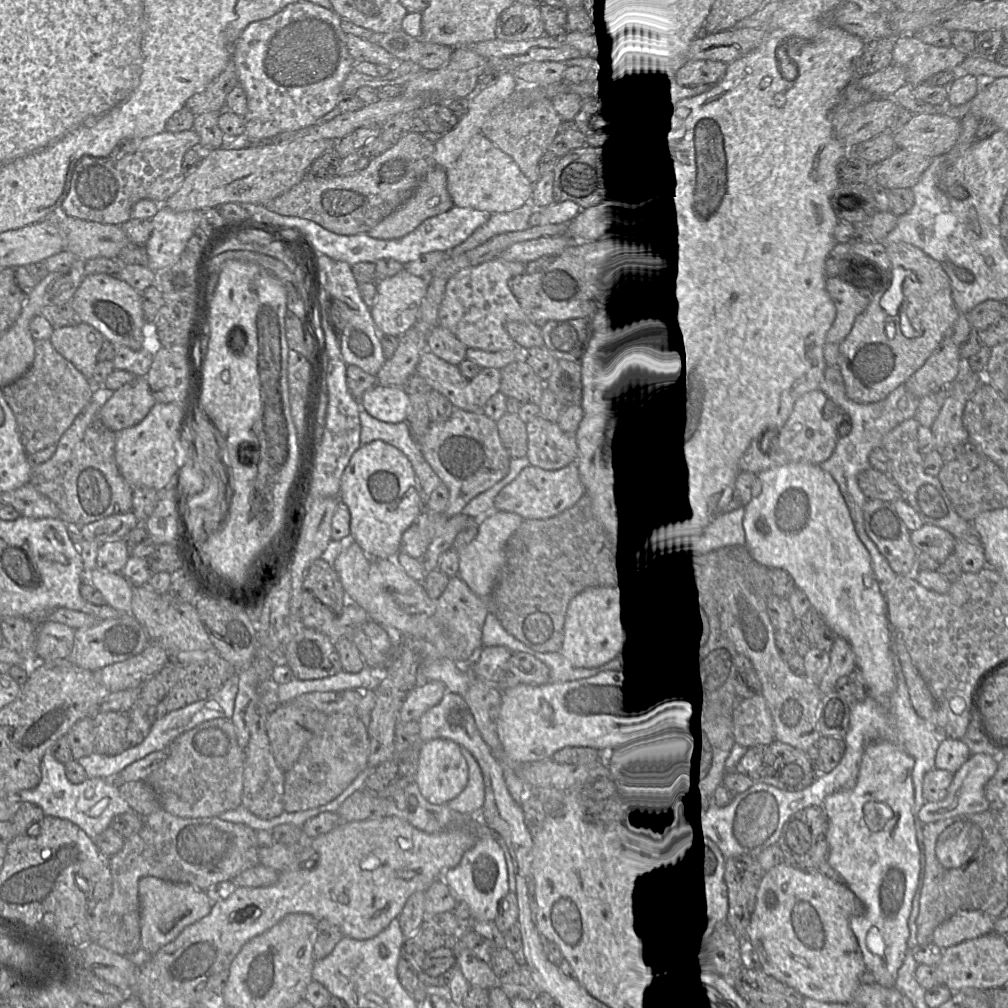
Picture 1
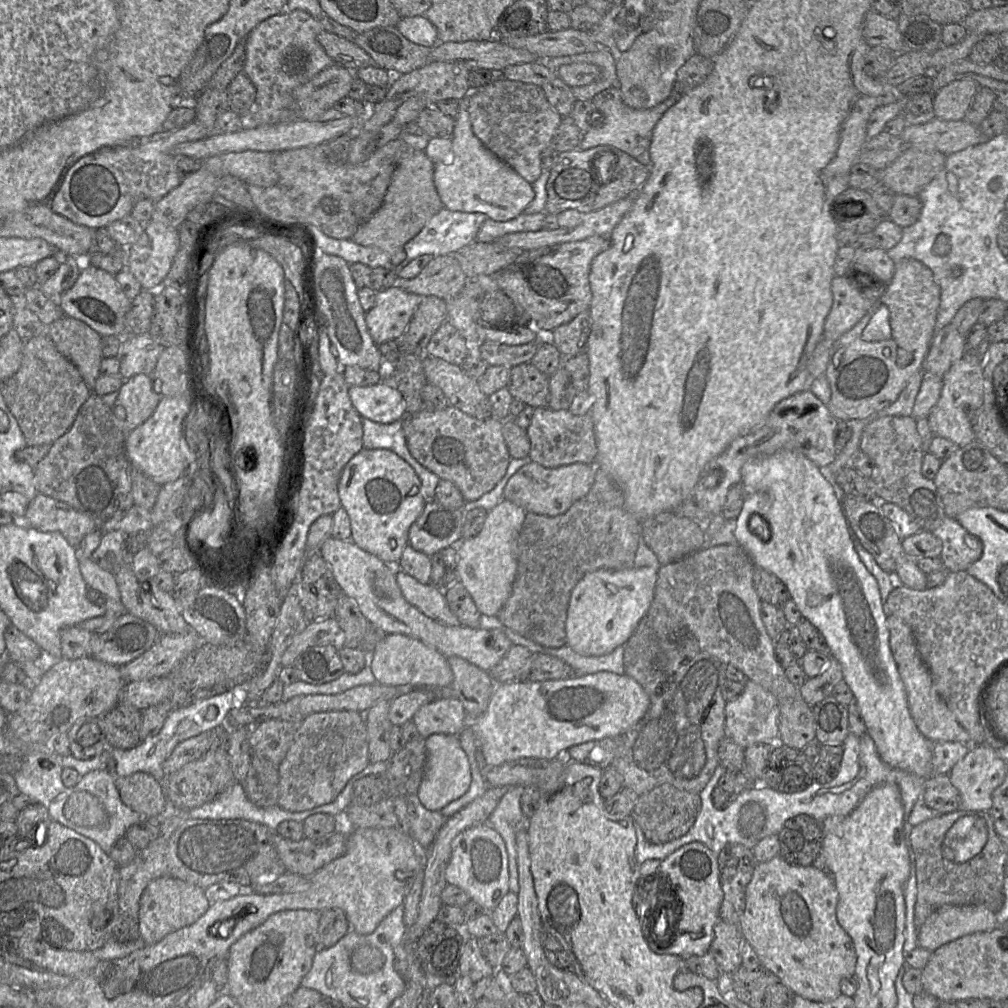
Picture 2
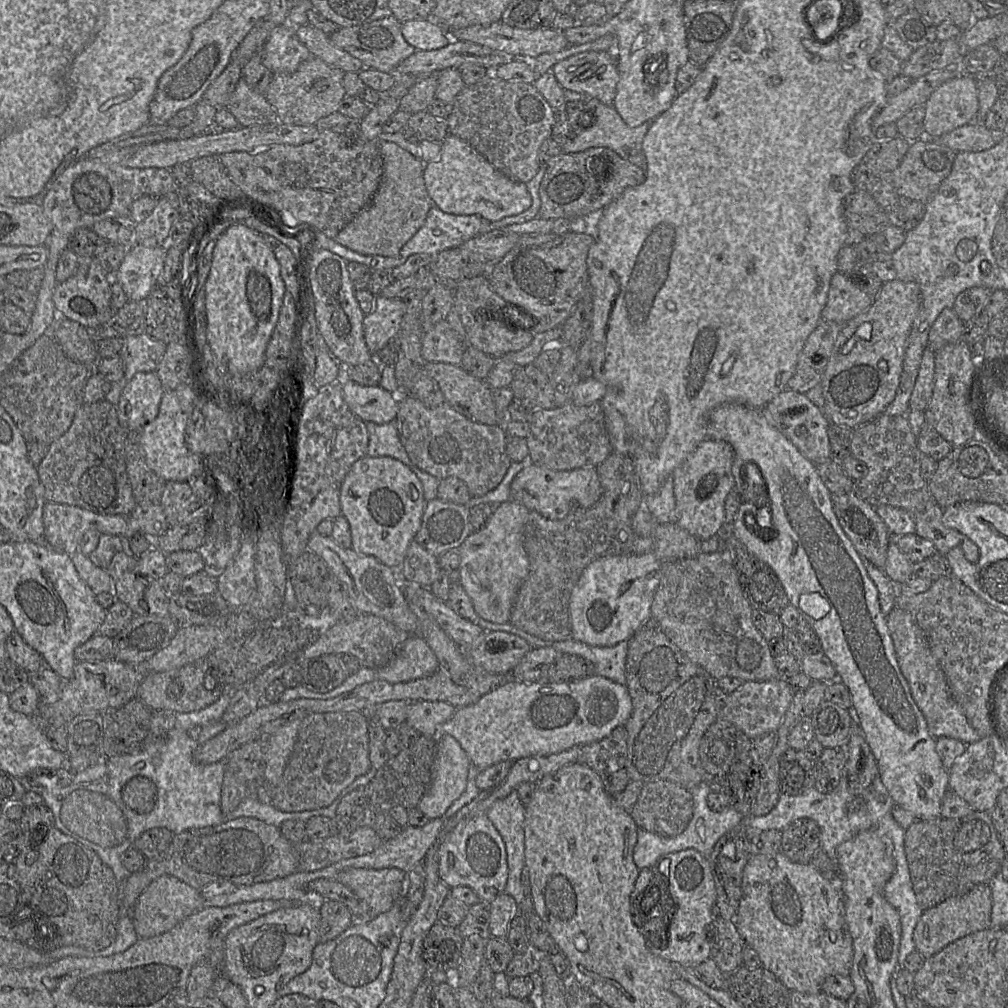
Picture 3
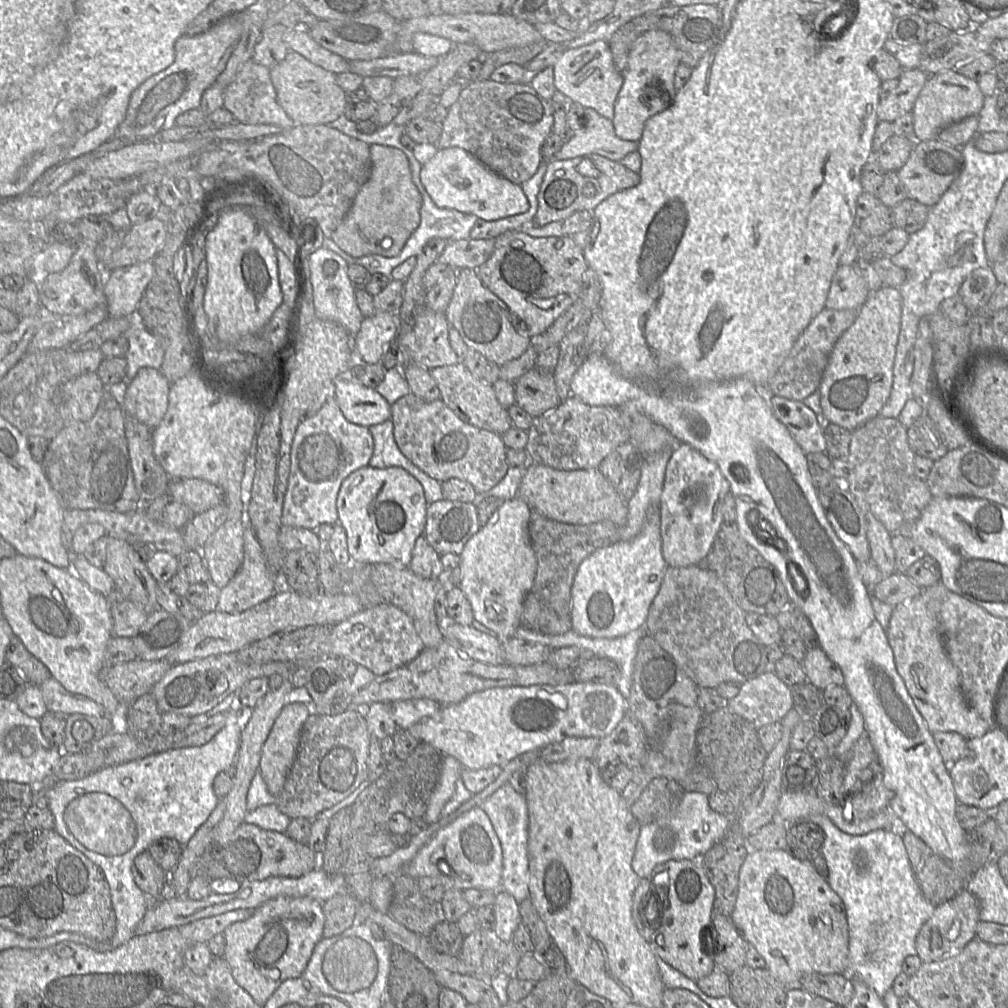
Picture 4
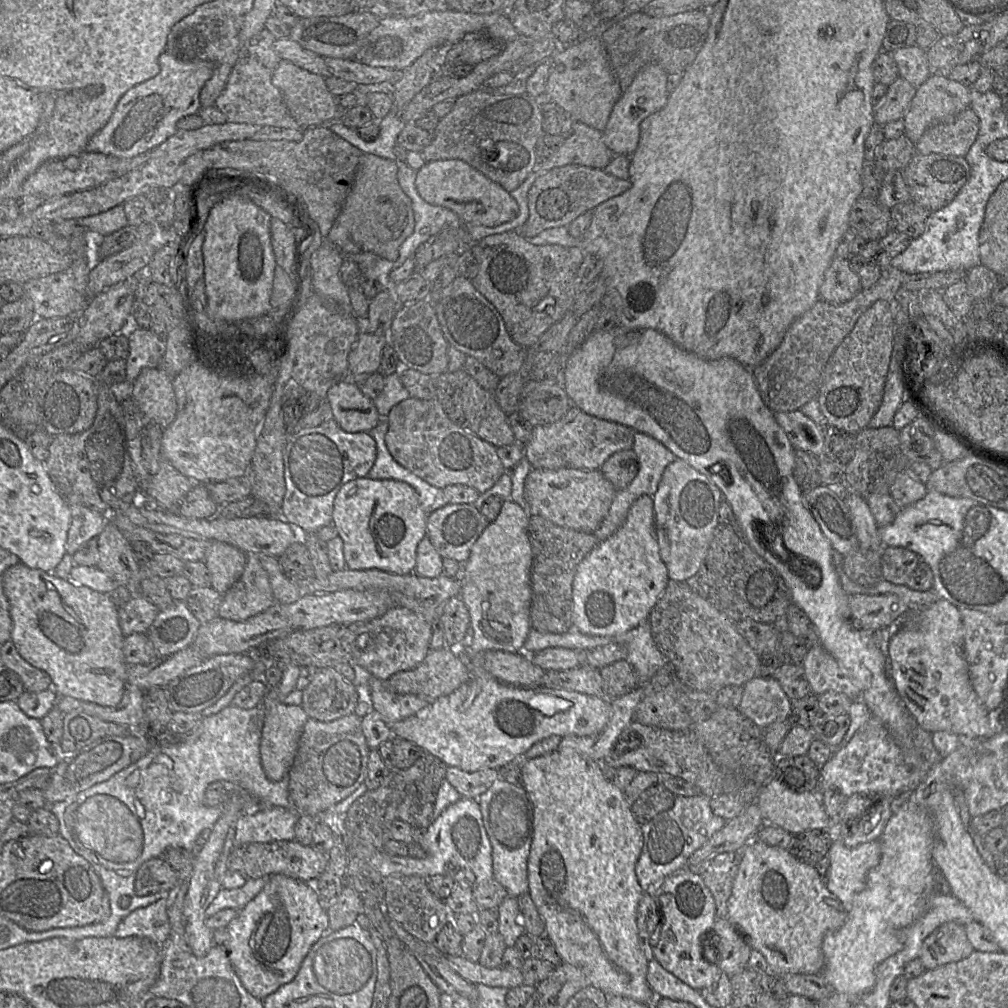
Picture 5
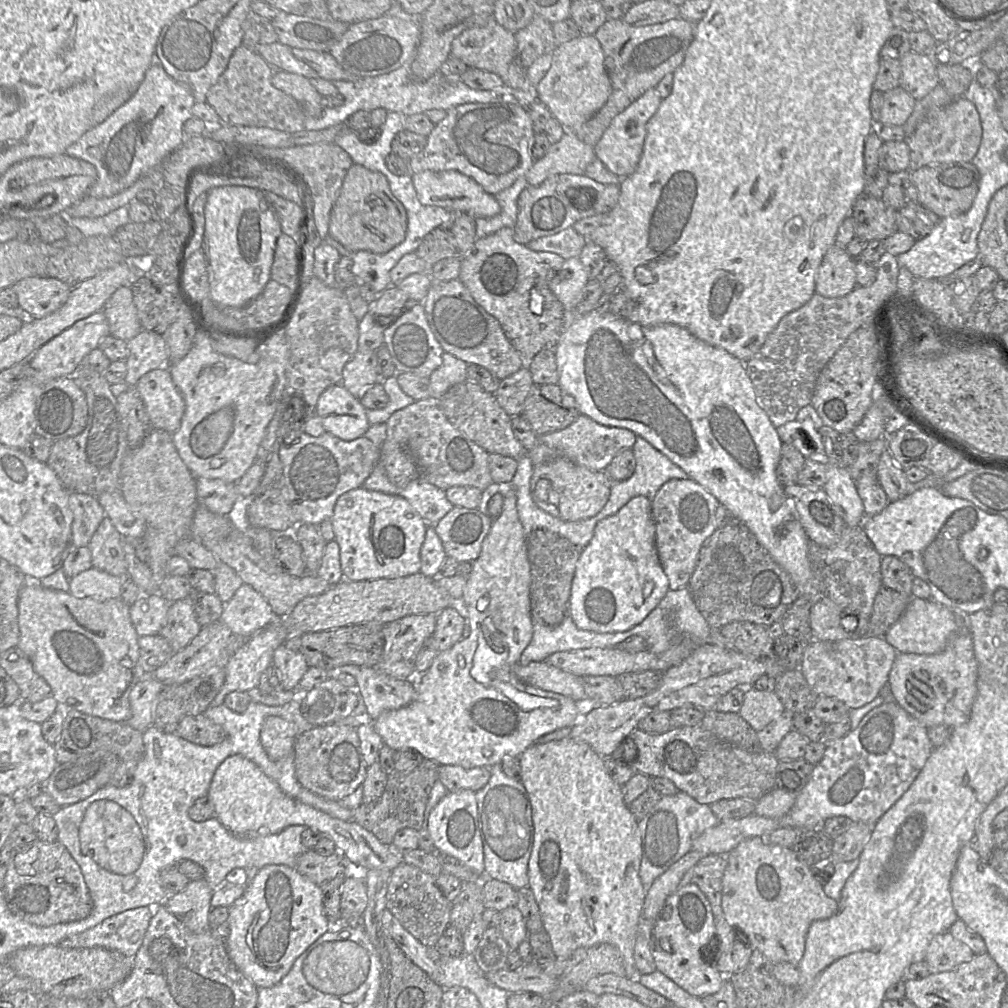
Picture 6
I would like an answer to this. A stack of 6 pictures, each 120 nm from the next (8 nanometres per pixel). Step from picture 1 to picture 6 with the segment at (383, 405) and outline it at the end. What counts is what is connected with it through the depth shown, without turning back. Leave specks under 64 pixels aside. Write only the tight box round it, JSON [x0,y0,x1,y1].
[315,384,370,441]

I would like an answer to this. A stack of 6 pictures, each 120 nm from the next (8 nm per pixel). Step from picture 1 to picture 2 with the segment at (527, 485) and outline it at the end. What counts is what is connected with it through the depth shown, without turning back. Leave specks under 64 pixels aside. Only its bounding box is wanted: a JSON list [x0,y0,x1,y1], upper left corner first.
[503,462,595,516]

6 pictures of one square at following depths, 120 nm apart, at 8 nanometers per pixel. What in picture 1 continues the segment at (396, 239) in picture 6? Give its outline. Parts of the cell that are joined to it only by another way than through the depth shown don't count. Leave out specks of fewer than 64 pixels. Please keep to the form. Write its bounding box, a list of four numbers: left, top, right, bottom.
[367,165,453,240]

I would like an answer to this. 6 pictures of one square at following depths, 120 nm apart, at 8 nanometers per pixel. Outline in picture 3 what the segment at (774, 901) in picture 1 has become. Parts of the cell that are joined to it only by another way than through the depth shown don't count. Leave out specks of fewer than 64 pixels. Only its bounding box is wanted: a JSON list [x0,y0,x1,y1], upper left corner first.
[734,852,854,994]

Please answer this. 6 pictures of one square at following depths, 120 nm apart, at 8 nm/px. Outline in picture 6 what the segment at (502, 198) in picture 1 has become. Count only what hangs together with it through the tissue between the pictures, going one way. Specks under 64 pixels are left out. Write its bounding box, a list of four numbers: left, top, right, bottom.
[412,170,501,218]

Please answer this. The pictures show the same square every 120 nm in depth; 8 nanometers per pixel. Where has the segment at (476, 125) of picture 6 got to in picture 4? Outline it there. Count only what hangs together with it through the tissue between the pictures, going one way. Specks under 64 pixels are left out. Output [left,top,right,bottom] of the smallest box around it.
[436,79,552,185]

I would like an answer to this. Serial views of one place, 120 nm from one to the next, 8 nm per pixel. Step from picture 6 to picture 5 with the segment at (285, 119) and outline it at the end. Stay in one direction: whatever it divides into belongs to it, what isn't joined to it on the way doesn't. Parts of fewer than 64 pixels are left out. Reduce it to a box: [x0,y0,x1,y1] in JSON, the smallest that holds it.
[214,54,299,129]

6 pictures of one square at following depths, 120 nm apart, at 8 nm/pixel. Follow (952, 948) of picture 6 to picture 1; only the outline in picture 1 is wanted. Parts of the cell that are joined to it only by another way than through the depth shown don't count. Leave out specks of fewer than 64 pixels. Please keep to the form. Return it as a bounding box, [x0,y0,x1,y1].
[932,911,994,949]

